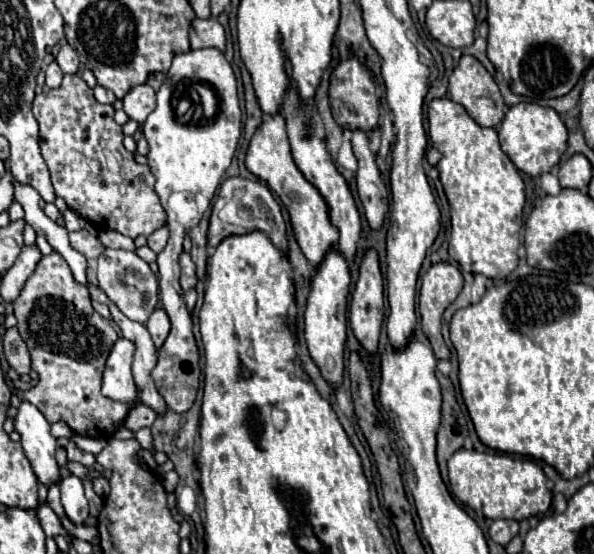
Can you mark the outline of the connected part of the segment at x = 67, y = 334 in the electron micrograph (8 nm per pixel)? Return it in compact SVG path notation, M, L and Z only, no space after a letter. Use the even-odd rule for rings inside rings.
M52 252L48 256L42 256L36 264L36 270L26 280L20 296L14 300L14 316L18 320L18 332L22 340L26 342L30 356L32 356L32 370L38 372L38 386L30 388L26 392L16 392L22 400L32 402L46 420L64 420L76 434L80 436L92 436L92 438L108 438L112 436L124 422L128 414L128 404L118 404L100 392L102 372L106 366L106 358L118 340L118 334L110 326L106 318L102 318L92 308L90 292L86 286L78 284L70 272L70 266L58 252Z

